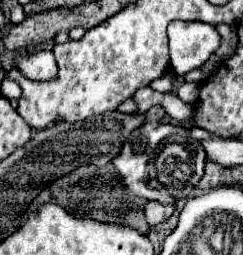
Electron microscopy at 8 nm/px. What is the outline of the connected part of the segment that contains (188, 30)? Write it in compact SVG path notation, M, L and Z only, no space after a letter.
M174 20L168 26L170 66L178 76L200 68L220 46L220 34L206 22Z

